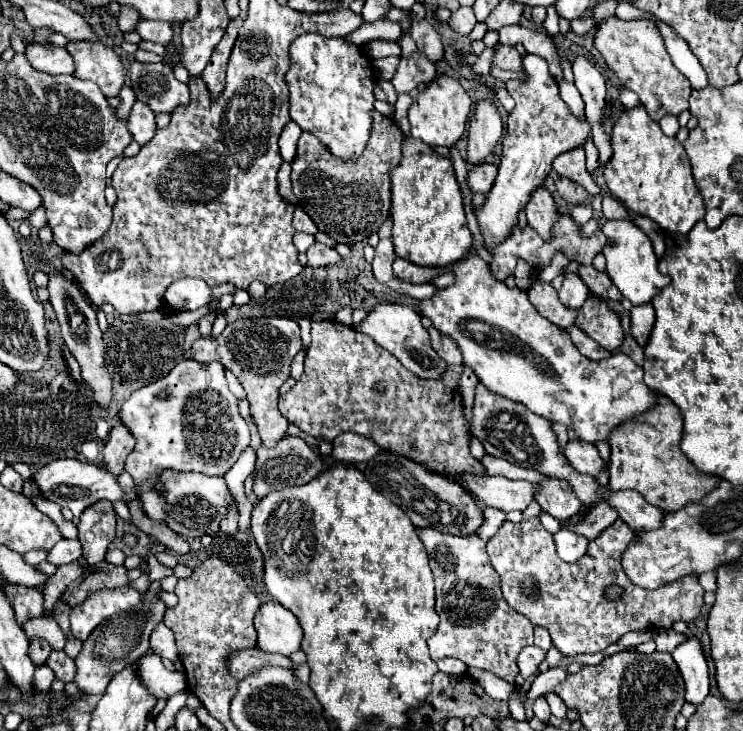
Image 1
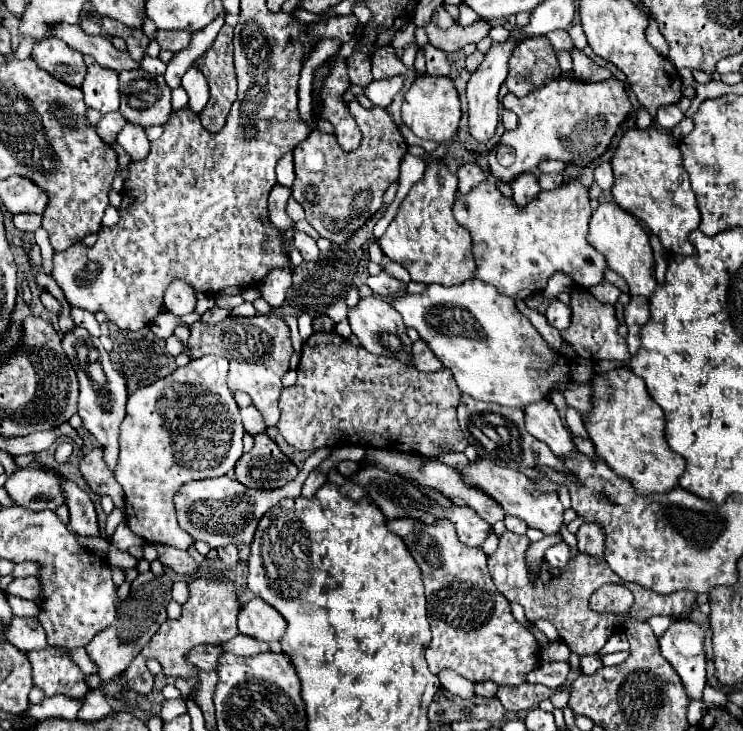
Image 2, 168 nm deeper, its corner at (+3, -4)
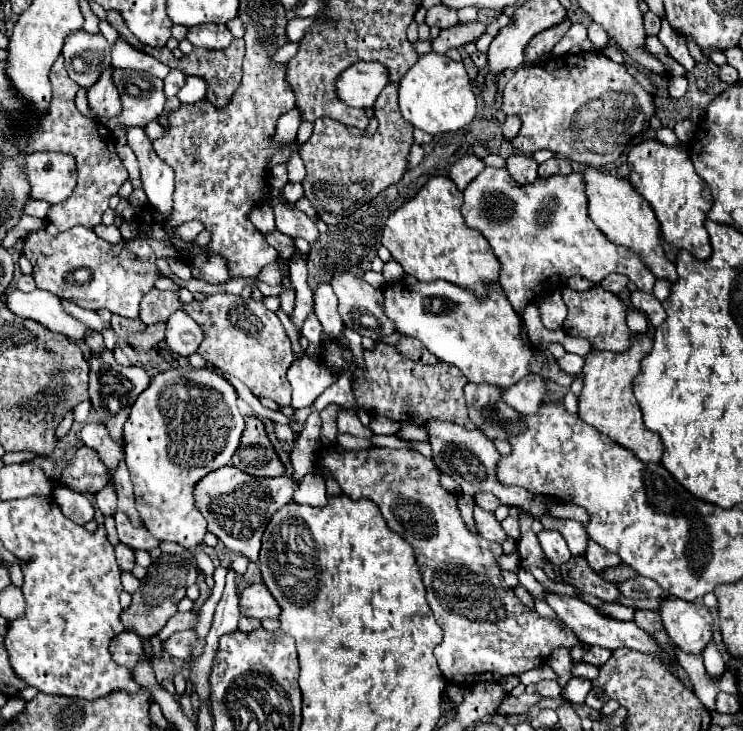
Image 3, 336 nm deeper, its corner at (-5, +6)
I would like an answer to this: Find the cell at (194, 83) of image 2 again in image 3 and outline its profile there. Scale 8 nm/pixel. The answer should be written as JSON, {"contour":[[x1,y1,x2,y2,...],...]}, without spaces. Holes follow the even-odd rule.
{"contour":[[187,77,185,85,177,93,177,97,181,99,181,103,203,101,207,97,207,87,209,85,205,85,205,81,201,81,201,77]]}

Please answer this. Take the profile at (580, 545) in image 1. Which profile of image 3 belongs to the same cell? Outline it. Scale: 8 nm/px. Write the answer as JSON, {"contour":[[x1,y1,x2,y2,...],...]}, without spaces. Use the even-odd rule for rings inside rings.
{"contour":[[541,531,539,535,539,545,541,545,541,549,545,551,545,555,547,555,547,559,553,563,553,565,563,565,563,563,567,563,573,555,569,553,569,547,567,547,567,541,561,537,561,533,559,531]]}

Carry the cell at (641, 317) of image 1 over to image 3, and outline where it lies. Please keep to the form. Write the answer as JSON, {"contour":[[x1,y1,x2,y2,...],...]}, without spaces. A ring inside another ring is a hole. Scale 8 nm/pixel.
{"contour":[[637,289,637,291,631,293,631,303,633,303,633,307,637,311,641,311,651,321,653,327,657,327,657,325,661,325,665,321,665,309,655,299,653,293,643,293,643,291]]}

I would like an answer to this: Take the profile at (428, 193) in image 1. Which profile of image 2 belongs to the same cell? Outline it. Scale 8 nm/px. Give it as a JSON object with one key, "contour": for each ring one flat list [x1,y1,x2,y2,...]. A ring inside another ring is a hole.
{"contour":[[429,159,423,179,419,179,409,195,399,205,395,219,389,223,383,237,377,241,383,255,399,265,403,265,411,281,415,283,439,283,439,285,459,285,475,277,475,257,471,253,471,233,453,219,453,203,457,195,457,177,449,173,443,161]]}

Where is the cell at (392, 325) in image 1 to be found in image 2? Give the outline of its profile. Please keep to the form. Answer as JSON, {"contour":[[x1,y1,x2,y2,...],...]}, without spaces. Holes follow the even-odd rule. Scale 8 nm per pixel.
{"contour":[[363,297,355,307,349,307,347,321,351,325,353,335,361,341,361,347,367,349,373,355,385,355,385,357,395,357,403,363,409,363,409,347,411,339,405,333,405,325,401,323,401,315,393,311,389,301,379,299,379,297]]}

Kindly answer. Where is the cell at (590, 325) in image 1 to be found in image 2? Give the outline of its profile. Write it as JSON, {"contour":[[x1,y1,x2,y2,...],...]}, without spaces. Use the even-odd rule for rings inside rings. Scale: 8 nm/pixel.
{"contour":[[571,291,571,325,561,331,563,341,567,341,575,353,583,359,607,359,607,361,627,361,631,355,627,351,627,341,617,333,617,317,613,305,597,301,589,291]]}

